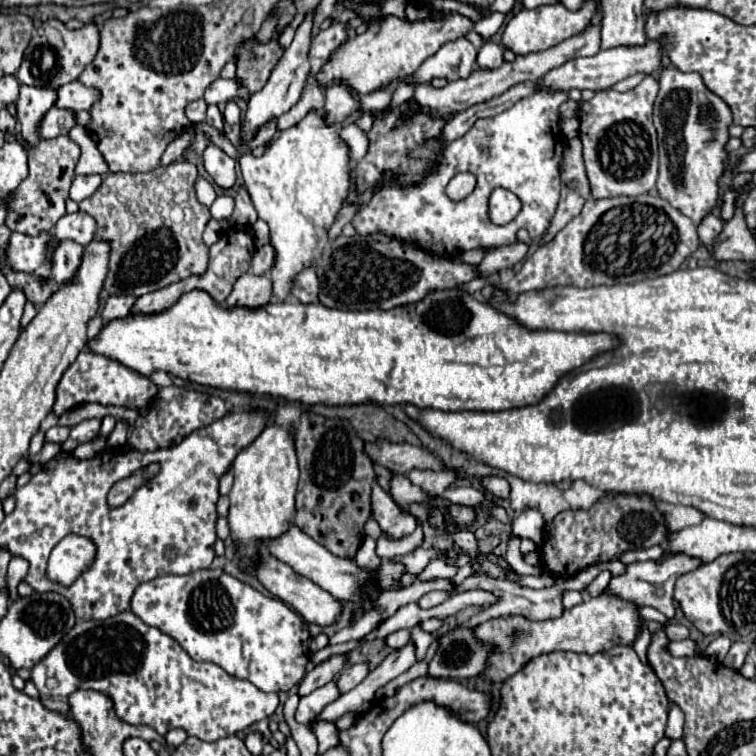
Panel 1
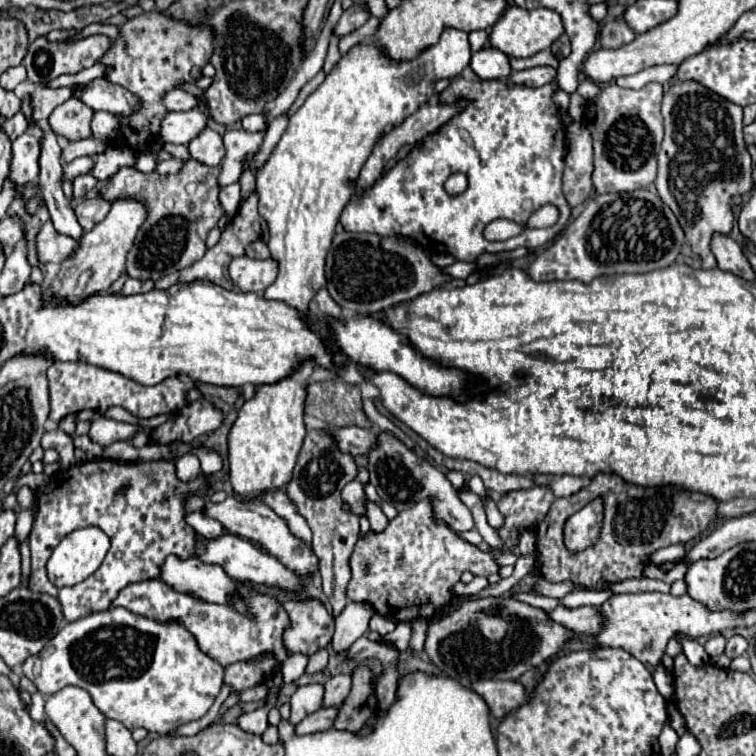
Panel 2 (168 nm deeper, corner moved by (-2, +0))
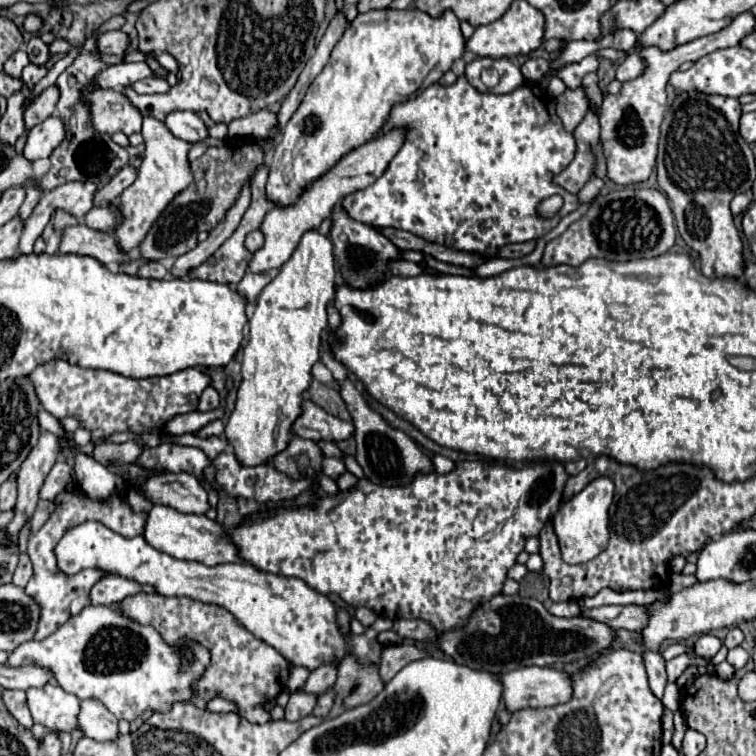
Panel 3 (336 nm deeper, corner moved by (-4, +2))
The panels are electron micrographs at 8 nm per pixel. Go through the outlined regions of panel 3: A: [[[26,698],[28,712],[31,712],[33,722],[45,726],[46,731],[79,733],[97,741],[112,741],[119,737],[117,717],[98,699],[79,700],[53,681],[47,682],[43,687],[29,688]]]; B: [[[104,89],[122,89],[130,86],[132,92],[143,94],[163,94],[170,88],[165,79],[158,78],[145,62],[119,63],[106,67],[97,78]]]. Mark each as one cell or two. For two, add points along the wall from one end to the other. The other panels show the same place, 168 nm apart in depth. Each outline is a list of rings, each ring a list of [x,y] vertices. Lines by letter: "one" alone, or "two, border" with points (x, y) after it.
A: two, border (80, 700), (75, 718), (77, 732)
B: two, border (157, 78), (151, 75), (139, 78), (129, 85)

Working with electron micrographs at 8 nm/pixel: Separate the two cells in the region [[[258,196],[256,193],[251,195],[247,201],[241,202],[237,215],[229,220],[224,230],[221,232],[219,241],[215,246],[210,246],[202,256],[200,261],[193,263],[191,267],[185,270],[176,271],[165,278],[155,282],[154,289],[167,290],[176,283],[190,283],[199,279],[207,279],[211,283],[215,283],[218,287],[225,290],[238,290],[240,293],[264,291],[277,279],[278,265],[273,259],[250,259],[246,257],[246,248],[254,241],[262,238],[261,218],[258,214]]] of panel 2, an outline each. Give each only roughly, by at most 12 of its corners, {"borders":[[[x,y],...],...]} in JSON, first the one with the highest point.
{"borders":[[[258,196],[241,202],[219,241],[200,261],[155,282],[167,290],[176,283],[207,279],[234,290],[232,259],[262,238]],[[271,258],[232,259],[228,271],[240,293],[264,293],[277,279]]]}

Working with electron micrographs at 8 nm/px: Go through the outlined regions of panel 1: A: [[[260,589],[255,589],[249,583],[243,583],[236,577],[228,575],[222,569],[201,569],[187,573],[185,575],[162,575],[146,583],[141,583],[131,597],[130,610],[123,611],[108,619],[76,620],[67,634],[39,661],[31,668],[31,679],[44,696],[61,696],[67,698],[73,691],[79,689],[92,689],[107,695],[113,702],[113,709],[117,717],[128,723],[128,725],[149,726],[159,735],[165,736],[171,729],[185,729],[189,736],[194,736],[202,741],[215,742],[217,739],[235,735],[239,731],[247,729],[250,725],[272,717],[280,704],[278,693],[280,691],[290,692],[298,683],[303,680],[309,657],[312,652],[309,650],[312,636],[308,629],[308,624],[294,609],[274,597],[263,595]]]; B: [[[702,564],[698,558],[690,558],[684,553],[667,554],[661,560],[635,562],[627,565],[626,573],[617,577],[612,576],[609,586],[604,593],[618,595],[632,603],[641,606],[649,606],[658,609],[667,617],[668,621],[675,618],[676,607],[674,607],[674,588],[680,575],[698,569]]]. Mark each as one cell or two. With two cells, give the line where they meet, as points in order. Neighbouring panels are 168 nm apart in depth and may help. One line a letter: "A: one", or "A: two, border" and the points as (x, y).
A: two, border (129, 610), (150, 626), (166, 632), (194, 660), (214, 662), (261, 690), (277, 693)
B: one

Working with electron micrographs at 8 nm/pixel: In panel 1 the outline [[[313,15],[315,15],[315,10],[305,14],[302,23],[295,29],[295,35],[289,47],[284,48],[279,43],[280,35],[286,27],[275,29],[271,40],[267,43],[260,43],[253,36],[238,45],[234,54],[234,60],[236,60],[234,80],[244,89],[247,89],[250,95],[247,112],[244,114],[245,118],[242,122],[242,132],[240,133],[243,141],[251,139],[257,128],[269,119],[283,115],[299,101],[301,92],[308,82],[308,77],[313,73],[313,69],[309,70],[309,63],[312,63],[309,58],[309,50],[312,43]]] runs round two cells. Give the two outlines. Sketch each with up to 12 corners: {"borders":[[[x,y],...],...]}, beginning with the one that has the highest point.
{"borders":[[[315,10],[305,14],[267,84],[250,96],[243,141],[299,101]],[[275,29],[267,43],[238,45],[234,80],[250,96],[263,89],[283,56]]]}

